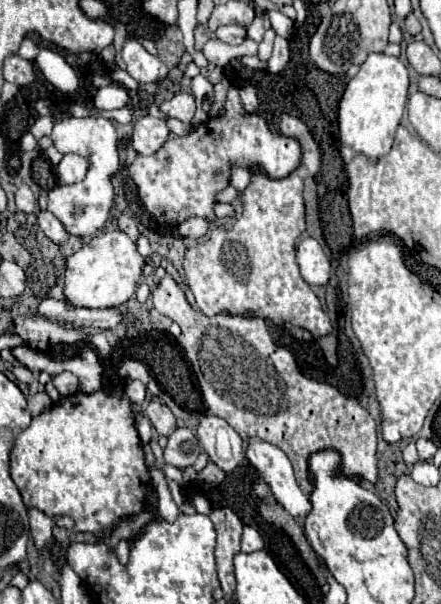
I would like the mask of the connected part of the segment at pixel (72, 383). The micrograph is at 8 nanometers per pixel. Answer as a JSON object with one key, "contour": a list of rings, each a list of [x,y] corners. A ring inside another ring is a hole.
{"contour":[[[61,372],[57,376],[51,376],[51,382],[59,390],[59,394],[63,394],[63,396],[71,396],[79,388],[79,380],[71,372]]]}

